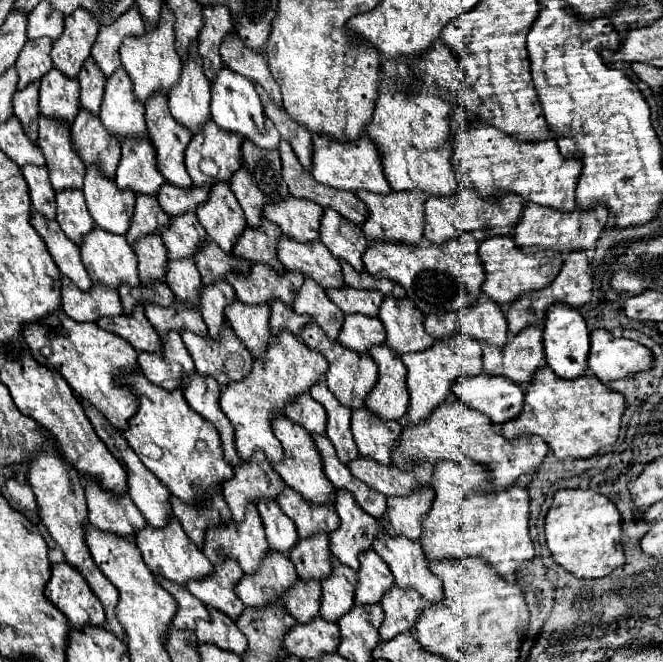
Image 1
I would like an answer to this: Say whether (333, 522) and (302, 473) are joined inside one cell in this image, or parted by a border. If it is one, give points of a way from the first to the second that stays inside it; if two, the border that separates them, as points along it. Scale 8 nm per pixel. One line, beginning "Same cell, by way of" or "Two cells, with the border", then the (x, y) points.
Two cells, with the border (286, 486), (290, 486), (293, 490), (299, 492), (305, 500), (310, 500), (320, 505), (334, 501)

